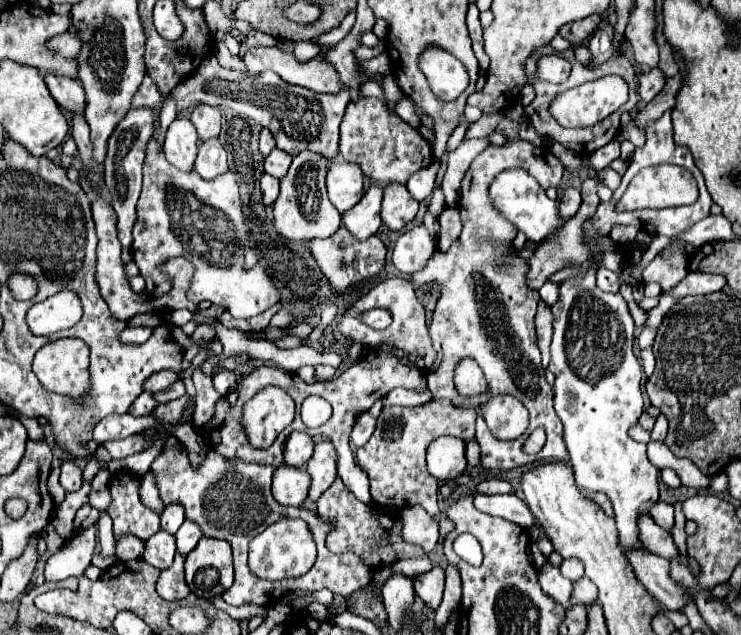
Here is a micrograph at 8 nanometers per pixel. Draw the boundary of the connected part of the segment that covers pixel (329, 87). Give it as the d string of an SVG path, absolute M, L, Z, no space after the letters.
M264 46L248 48L244 54L244 64L250 74L272 70L284 82L304 86L314 92L334 94L340 88L338 72L326 60L312 58L310 62L300 64L294 54L282 52L276 46L274 48L264 48Z

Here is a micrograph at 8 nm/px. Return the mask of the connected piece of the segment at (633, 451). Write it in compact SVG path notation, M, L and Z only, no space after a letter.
M588 260L582 268L592 270L564 280L560 284L560 300L552 306L554 336L548 370L556 374L552 386L554 408L564 426L564 442L576 484L586 492L604 492L614 506L622 546L640 548L640 542L628 544L624 538L634 536L638 540L636 518L646 514L650 504L658 502L660 470L648 462L646 444L636 442L628 434L644 412L640 390L642 366L632 352L634 320L620 294L598 290L594 262Z

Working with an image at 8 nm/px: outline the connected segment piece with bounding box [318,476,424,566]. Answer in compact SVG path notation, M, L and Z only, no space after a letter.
M336 476L334 484L318 498L318 514L324 516L326 520L334 522L334 530L326 538L326 548L330 552L354 550L368 566L388 566L388 564L394 564L402 558L412 558L412 556L424 554L422 548L410 546L402 540L402 536L400 536L402 524L398 524L398 520L392 520L386 514L378 514L376 510L372 510L370 506L360 502L344 486L340 476Z

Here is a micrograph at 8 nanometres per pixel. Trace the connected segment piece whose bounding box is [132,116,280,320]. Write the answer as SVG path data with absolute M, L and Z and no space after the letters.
M154 116L154 134L148 140L146 146L146 158L144 158L144 180L142 180L142 194L136 204L136 224L132 228L132 258L140 270L140 276L146 280L146 292L152 296L164 296L170 292L170 282L162 278L158 266L160 262L172 258L172 256L186 256L196 266L196 274L190 282L188 300L194 304L200 304L202 300L210 300L212 304L224 306L234 318L252 318L266 308L274 306L280 300L280 294L276 292L270 276L260 268L254 266L252 270L244 272L244 248L248 244L248 228L244 224L242 214L242 202L238 194L238 184L234 180L234 174L228 170L212 180L204 180L198 176L198 172L182 172L166 162L164 152L158 144L160 134L160 120Z

